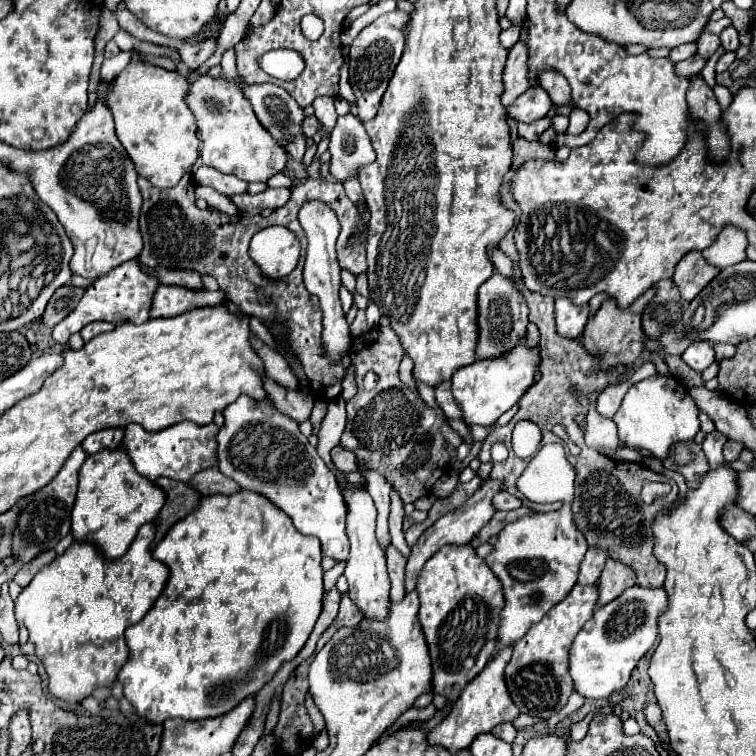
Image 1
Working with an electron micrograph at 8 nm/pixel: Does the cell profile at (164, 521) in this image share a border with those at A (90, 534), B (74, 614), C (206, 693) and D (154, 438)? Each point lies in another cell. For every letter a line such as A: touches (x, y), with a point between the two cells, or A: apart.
A: touches (164, 498)
B: touches (153, 536)
C: touches (175, 523)
D: touches (170, 478)

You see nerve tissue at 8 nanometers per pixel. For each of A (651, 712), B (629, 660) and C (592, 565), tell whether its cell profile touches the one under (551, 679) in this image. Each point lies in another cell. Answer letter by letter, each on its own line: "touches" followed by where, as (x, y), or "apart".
A: apart
B: touches (571, 644)
C: touches (585, 584)

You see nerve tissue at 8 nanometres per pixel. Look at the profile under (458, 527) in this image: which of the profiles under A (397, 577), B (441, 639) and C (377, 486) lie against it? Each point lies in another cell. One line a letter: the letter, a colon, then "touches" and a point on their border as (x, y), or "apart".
A: touches (404, 575)
B: touches (433, 555)
C: apart

